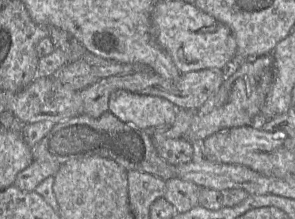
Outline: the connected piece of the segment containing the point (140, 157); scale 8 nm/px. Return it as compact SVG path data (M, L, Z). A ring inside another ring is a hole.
M106 112L99 117L81 114L59 122L35 147L31 148L34 161L63 164L74 159L101 156L113 159L127 171L150 173L165 181L176 177L177 165L169 164L159 156L150 132L121 121L111 112Z

